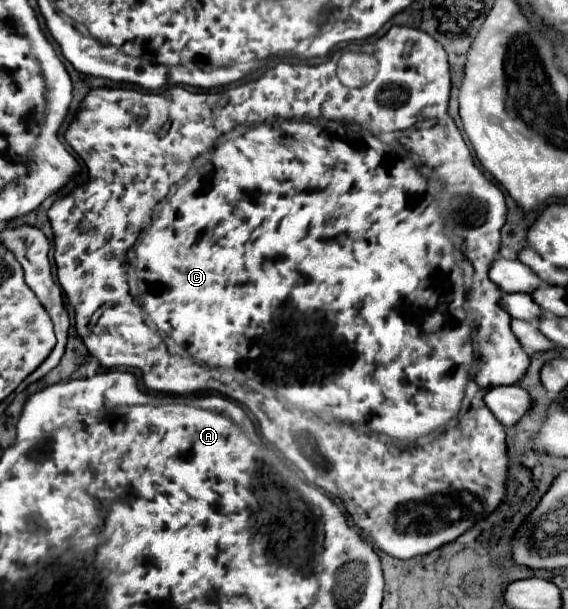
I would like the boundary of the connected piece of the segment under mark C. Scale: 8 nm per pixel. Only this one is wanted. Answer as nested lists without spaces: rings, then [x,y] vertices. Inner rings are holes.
[[[392,26],[380,40],[376,40],[374,44],[364,44],[364,46],[360,46],[360,48],[372,48],[372,50],[368,50],[376,60],[378,60],[378,72],[376,72],[376,76],[374,76],[374,82],[370,82],[370,84],[366,84],[366,86],[360,86],[360,88],[356,88],[356,90],[348,90],[348,86],[344,86],[344,84],[340,84],[340,80],[338,80],[338,76],[336,76],[336,64],[338,64],[338,58],[340,58],[340,52],[336,52],[330,60],[326,60],[326,62],[322,62],[322,64],[318,64],[318,66],[315,65],[307,65],[306,63],[289,63],[281,61],[278,63],[278,66],[276,68],[270,68],[266,74],[262,74],[258,80],[254,80],[254,82],[246,82],[246,84],[240,84],[240,86],[234,86],[234,88],[226,88],[226,90],[220,90],[220,92],[200,92],[200,94],[196,94],[196,92],[188,92],[188,90],[184,90],[184,88],[180,88],[180,86],[172,86],[172,88],[168,88],[168,90],[164,90],[164,92],[136,92],[136,90],[126,90],[126,88],[98,88],[98,90],[92,90],[92,92],[88,92],[88,96],[84,98],[84,102],[82,102],[82,106],[80,106],[80,110],[78,110],[78,114],[76,114],[76,118],[72,120],[72,124],[68,126],[68,130],[66,130],[66,142],[72,146],[72,150],[80,156],[80,160],[86,164],[86,168],[88,168],[88,176],[90,176],[90,180],[88,180],[88,184],[86,186],[82,186],[80,190],[74,190],[72,194],[68,194],[66,198],[60,198],[60,200],[56,200],[54,204],[52,204],[52,208],[48,210],[47,215],[51,224],[52,232],[54,232],[54,260],[56,260],[56,268],[58,268],[58,282],[60,282],[60,286],[64,288],[64,292],[66,292],[66,296],[68,296],[68,300],[70,300],[70,304],[74,306],[74,312],[76,312],[76,330],[78,330],[78,334],[80,334],[80,338],[84,340],[84,344],[86,344],[86,348],[88,348],[88,352],[94,356],[94,358],[98,358],[100,360],[100,364],[104,366],[104,368],[114,368],[114,366],[128,366],[128,368],[138,368],[138,370],[142,370],[142,376],[144,376],[144,384],[146,384],[146,388],[148,390],[154,390],[154,392],[166,392],[166,394],[192,394],[192,392],[204,392],[204,390],[211,390],[214,392],[217,392],[221,395],[225,395],[228,398],[232,398],[236,402],[248,406],[250,408],[250,412],[256,417],[256,420],[258,420],[258,426],[259,430],[261,430],[261,434],[264,437],[264,439],[270,443],[272,447],[274,447],[278,452],[290,463],[293,465],[298,466],[300,468],[301,472],[304,472],[304,476],[306,476],[306,480],[310,482],[310,484],[314,484],[314,486],[320,486],[322,490],[326,490],[326,492],[330,492],[330,494],[334,494],[334,496],[338,496],[342,502],[344,502],[344,506],[346,506],[346,510],[348,510],[348,514],[354,518],[354,524],[356,526],[360,526],[366,534],[368,534],[368,538],[380,548],[380,550],[384,550],[386,554],[390,554],[390,556],[394,556],[394,558],[400,558],[400,560],[408,560],[408,558],[414,558],[414,556],[418,556],[418,554],[428,554],[428,552],[432,552],[432,550],[436,550],[436,548],[440,548],[442,544],[446,544],[446,542],[452,542],[452,540],[456,540],[460,534],[464,534],[464,530],[468,530],[474,522],[478,522],[480,518],[484,518],[484,516],[488,516],[498,504],[500,504],[500,498],[504,496],[504,470],[506,470],[506,450],[504,450],[504,426],[510,426],[512,422],[516,422],[516,418],[522,418],[524,416],[524,410],[528,410],[528,406],[532,406],[532,402],[528,402],[528,392],[524,390],[524,388],[520,388],[520,386],[516,386],[516,382],[524,376],[524,370],[528,370],[528,362],[530,362],[530,358],[528,358],[528,354],[522,350],[522,346],[520,346],[520,342],[516,342],[516,336],[512,334],[512,330],[510,330],[510,316],[500,308],[500,304],[498,304],[498,300],[500,300],[500,288],[496,288],[494,286],[494,282],[490,282],[488,280],[488,268],[490,268],[490,264],[496,260],[496,256],[498,256],[498,248],[500,248],[500,228],[504,226],[504,222],[506,222],[506,204],[504,204],[504,194],[502,194],[502,190],[496,186],[496,184],[492,184],[478,168],[476,168],[476,164],[474,164],[474,158],[472,158],[472,154],[470,154],[470,150],[468,150],[468,146],[464,144],[464,140],[462,140],[462,136],[460,136],[460,132],[458,132],[458,128],[456,128],[456,124],[454,124],[454,120],[448,116],[448,98],[450,98],[450,66],[448,66],[448,58],[446,58],[446,54],[444,54],[444,48],[430,36],[430,34],[424,34],[422,30],[418,30],[418,28],[408,28],[408,26]],[[322,120],[326,120],[326,122],[342,122],[342,120],[352,120],[352,122],[356,122],[356,124],[340,124],[336,130],[328,130],[326,126],[324,126],[324,122]],[[236,126],[248,126],[246,128],[246,132],[244,134],[240,134],[240,136],[234,136],[234,138],[226,138],[224,134],[228,134],[228,132],[232,132]],[[396,130],[402,130],[402,132],[408,132],[408,138],[406,140],[402,140],[400,144],[404,146],[404,148],[408,148],[408,150],[412,150],[414,154],[418,154],[418,158],[420,158],[420,166],[421,168],[418,168],[414,162],[404,162],[400,156],[394,156],[392,152],[390,152],[390,148],[388,146],[384,146],[374,134],[380,134],[380,132],[396,132]],[[202,154],[206,154],[206,164],[204,166],[200,166],[198,170],[196,168],[192,168],[194,166],[194,162],[196,162],[196,158],[200,158]],[[426,176],[429,176],[430,179],[433,177],[438,180],[438,182],[433,182],[433,187],[436,191],[436,196],[440,197],[440,200],[436,202],[436,198],[432,198],[426,190],[428,190],[428,178]],[[180,182],[184,182],[180,188],[178,188],[178,192],[162,206],[162,210],[158,212],[158,216],[156,218],[152,218],[152,214],[154,214],[154,206],[170,192],[170,188],[174,186],[174,184],[180,184]],[[406,206],[408,206],[408,216],[398,216],[402,210],[406,210]],[[444,228],[448,230],[448,234],[454,234],[454,236],[460,236],[460,238],[464,238],[464,256],[466,256],[466,260],[468,262],[472,262],[474,264],[474,282],[472,282],[472,288],[470,288],[470,292],[468,292],[468,300],[466,300],[466,310],[468,312],[474,312],[469,313],[469,320],[473,323],[473,330],[476,330],[476,350],[478,350],[478,354],[480,354],[480,362],[482,362],[482,368],[476,372],[476,384],[480,386],[480,392],[476,394],[476,402],[472,402],[472,406],[470,406],[470,410],[464,414],[464,418],[462,418],[462,422],[456,426],[456,428],[450,428],[450,426],[446,426],[456,414],[458,414],[458,410],[460,410],[460,402],[462,402],[462,398],[464,398],[464,388],[466,388],[466,382],[468,382],[468,370],[472,368],[472,364],[474,364],[474,358],[472,358],[472,330],[468,330],[468,326],[470,326],[470,322],[466,320],[466,316],[464,316],[464,308],[462,308],[462,304],[464,304],[464,292],[462,292],[462,272],[460,272],[460,268],[456,268],[454,266],[454,256],[452,256],[452,252],[454,252],[454,246],[452,246],[452,242],[444,236]],[[142,230],[146,230],[146,234],[148,234],[148,242],[140,242],[140,246],[136,246],[136,254],[140,254],[140,282],[144,284],[144,290],[146,290],[146,296],[144,296],[144,302],[142,302],[142,306],[134,300],[134,296],[130,294],[130,288],[128,288],[128,276],[126,276],[126,270],[128,270],[128,264],[126,264],[126,254],[128,254],[128,250],[134,246],[134,242],[138,240],[138,236],[140,236],[140,232]],[[171,339],[174,340],[174,342],[178,342],[178,344],[182,344],[182,346],[186,346],[186,350],[188,350],[188,356],[180,356],[180,355],[174,355],[170,354],[168,352],[168,348],[166,345],[166,340]],[[266,344],[274,344],[274,360],[284,360],[284,362],[240,362],[240,358],[246,358],[246,354],[250,354],[252,350],[256,350],[256,348],[266,348]],[[446,426],[446,432],[442,432],[442,434],[438,434],[438,436],[434,436],[432,440],[430,440],[430,446],[428,446],[428,442],[426,444],[420,444],[420,448],[412,449],[409,452],[402,452],[402,450],[398,450],[398,452],[392,452],[392,447],[390,444],[387,444],[386,441],[386,449],[384,446],[384,436],[388,436],[390,440],[394,440],[394,442],[398,442],[398,444],[412,444],[412,442],[416,442],[420,436],[426,436],[426,434],[432,434],[432,432],[436,432],[436,430],[442,430]]]

